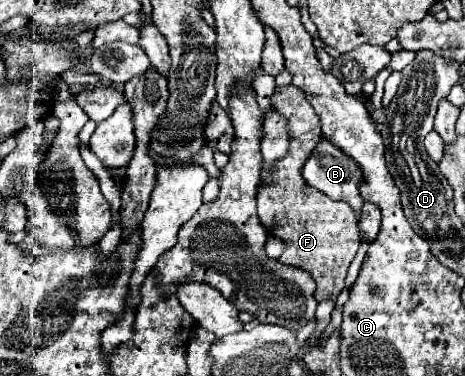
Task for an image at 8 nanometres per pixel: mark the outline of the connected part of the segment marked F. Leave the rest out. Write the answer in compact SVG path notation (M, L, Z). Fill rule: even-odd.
M294 85L276 89L272 95L272 109L288 119L290 149L288 155L276 165L276 171L258 187L258 217L274 237L280 237L286 243L286 251L280 261L312 273L318 285L316 299L322 301L326 297L336 297L344 287L348 265L358 251L354 211L350 211L348 203L332 201L318 189L306 185L302 177L302 167L322 137L320 119L302 91Z

